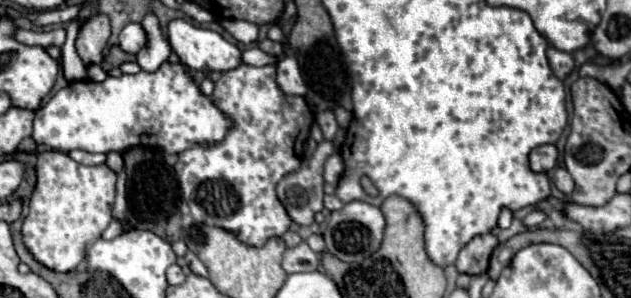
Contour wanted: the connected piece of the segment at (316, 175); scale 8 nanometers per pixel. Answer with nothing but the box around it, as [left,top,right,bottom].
[277,141,333,225]

